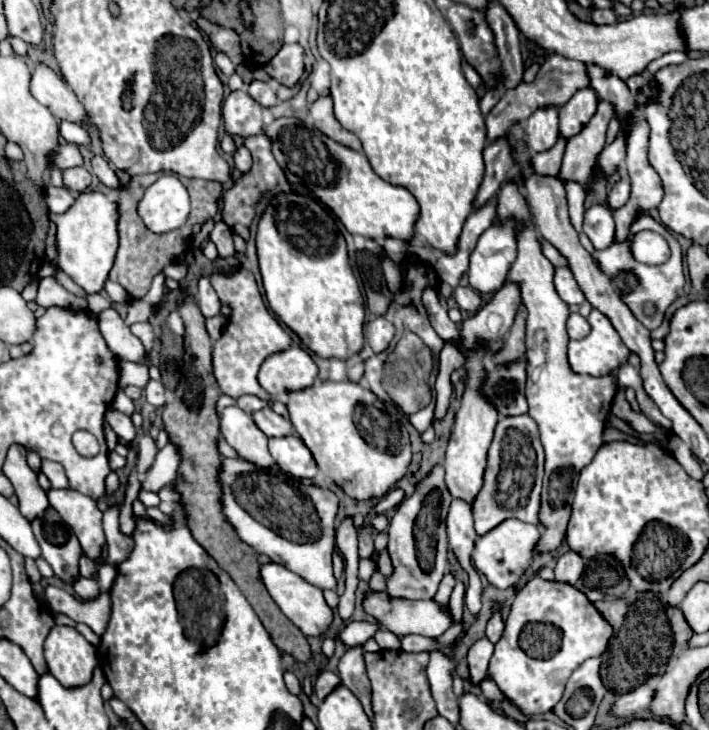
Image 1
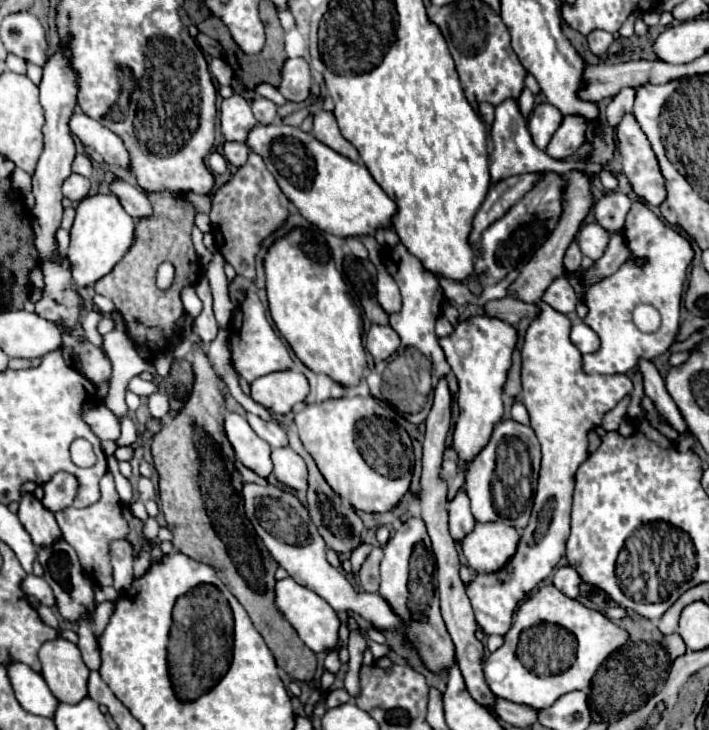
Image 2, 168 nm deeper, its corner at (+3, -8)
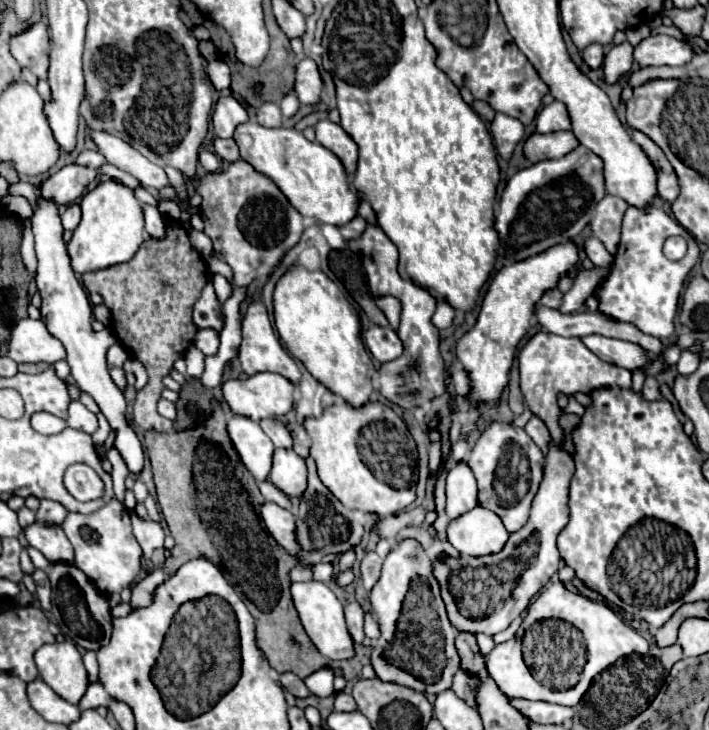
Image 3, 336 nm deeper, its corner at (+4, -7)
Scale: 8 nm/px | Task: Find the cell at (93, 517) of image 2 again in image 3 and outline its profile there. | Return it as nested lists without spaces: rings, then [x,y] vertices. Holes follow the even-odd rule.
[[[115,496],[113,500],[109,500],[109,504],[105,504],[93,514],[69,512],[61,528],[67,534],[69,542],[73,544],[75,566],[81,568],[103,594],[121,592],[123,586],[133,584],[139,572],[139,562],[141,562],[143,552],[131,532],[129,512]]]

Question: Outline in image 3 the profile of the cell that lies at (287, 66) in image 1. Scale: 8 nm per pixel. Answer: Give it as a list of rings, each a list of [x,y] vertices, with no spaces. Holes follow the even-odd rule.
[[[303,58],[295,68],[295,94],[301,104],[317,104],[323,82],[317,64],[311,58]]]

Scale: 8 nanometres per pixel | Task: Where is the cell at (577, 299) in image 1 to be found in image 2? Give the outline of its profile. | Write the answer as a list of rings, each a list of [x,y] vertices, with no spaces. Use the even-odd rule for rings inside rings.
[[[558,277],[548,289],[546,293],[542,295],[542,301],[546,305],[550,305],[552,309],[568,315],[570,311],[576,309],[576,303],[578,303],[578,297],[574,293],[574,287],[570,285],[570,281],[566,277]]]

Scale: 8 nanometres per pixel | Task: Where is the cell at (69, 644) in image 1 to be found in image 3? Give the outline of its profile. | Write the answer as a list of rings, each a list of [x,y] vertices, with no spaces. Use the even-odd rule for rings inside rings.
[[[73,642],[45,644],[35,652],[39,676],[69,704],[79,704],[87,690],[87,672]]]

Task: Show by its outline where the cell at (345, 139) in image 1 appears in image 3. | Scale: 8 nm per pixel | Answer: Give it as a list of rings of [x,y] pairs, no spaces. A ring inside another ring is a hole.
[[[331,120],[317,122],[315,132],[317,132],[317,142],[329,148],[343,162],[347,174],[353,178],[357,170],[357,144],[353,142],[353,138],[339,124]]]

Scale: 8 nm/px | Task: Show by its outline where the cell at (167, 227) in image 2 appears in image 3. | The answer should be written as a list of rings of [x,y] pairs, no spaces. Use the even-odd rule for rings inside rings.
[[[167,224],[165,230],[165,238],[149,238],[129,262],[109,266],[99,274],[89,272],[81,276],[89,292],[103,296],[105,306],[113,314],[113,332],[119,342],[147,368],[149,382],[137,394],[133,420],[143,430],[157,432],[173,430],[173,422],[157,414],[157,400],[163,388],[161,378],[169,374],[173,362],[193,344],[197,328],[191,320],[191,310],[201,292],[199,266],[205,266],[201,254],[191,246],[183,224]]]

